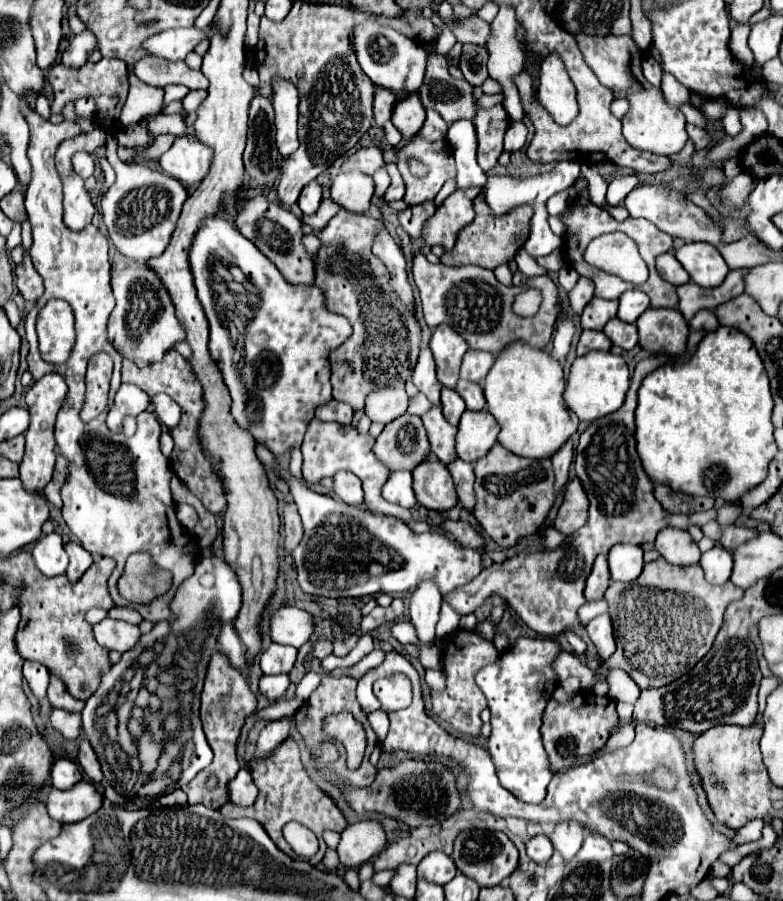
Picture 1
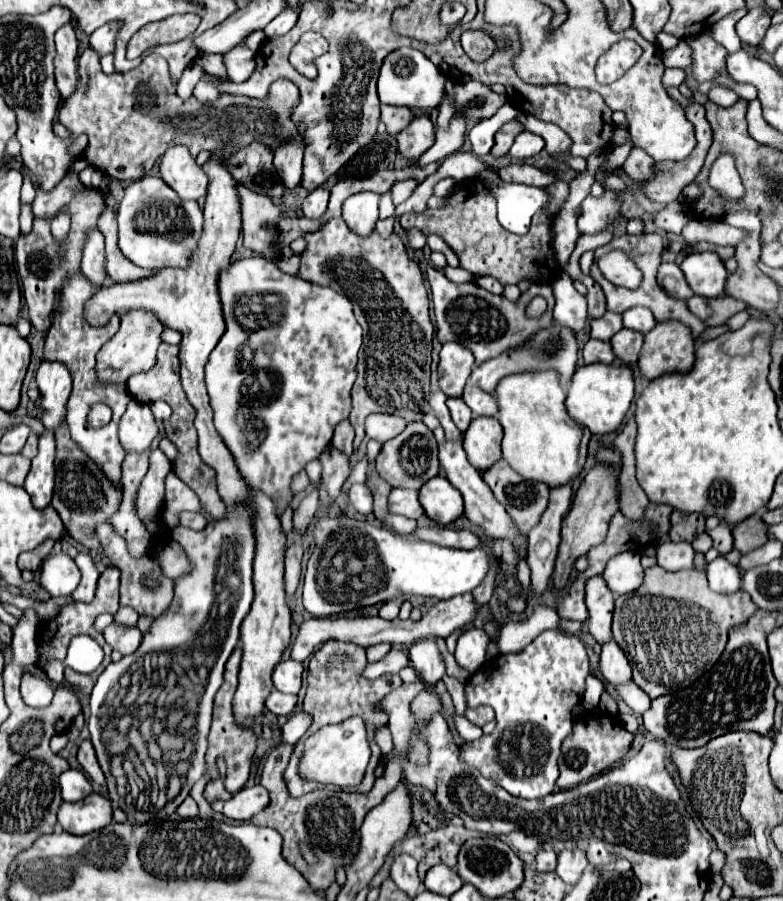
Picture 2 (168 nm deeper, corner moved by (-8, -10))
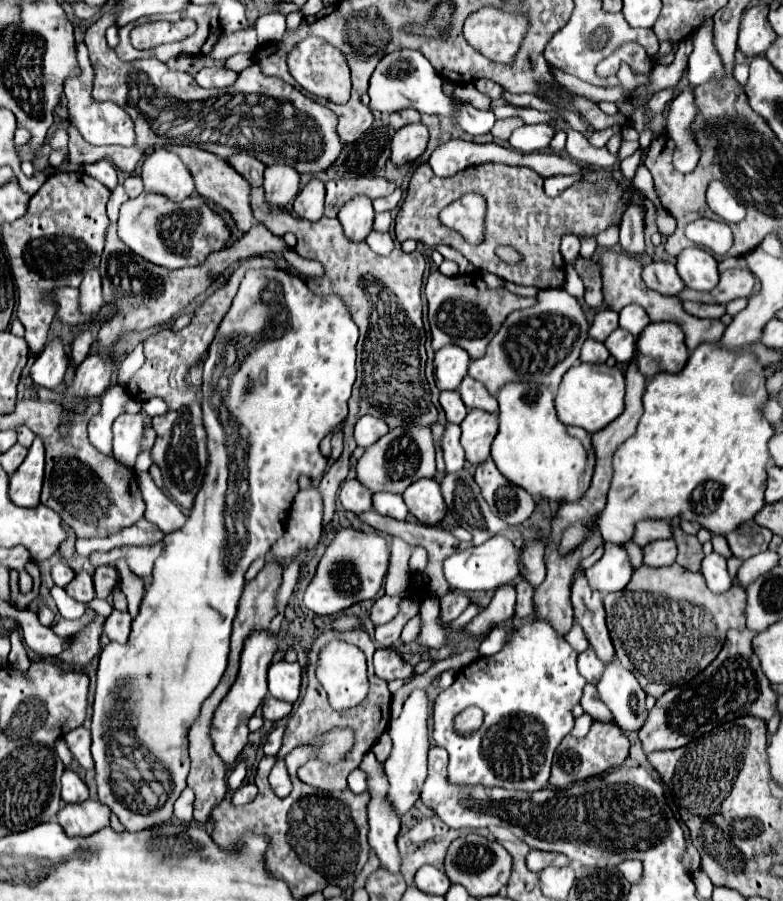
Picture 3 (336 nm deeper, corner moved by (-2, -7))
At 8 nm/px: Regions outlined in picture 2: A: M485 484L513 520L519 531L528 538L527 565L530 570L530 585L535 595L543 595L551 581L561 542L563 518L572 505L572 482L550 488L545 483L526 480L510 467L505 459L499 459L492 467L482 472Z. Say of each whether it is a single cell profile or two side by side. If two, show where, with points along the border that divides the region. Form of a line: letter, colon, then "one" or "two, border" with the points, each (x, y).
A: two, border (550, 488), (547, 506), (542, 512), (540, 519), (528, 531), (527, 535)

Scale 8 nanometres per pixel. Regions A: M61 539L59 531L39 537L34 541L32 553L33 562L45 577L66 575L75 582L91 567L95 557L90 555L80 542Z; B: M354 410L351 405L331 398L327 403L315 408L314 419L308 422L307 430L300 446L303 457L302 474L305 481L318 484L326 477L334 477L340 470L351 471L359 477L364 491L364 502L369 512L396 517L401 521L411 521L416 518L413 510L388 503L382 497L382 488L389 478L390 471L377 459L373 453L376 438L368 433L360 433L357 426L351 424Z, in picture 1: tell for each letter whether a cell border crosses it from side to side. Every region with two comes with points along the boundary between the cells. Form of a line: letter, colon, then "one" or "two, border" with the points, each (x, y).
A: two, border (65, 540), (63, 548), (67, 556), (67, 566), (64, 573)
B: two, border (314, 417), (316, 416), (321, 420), (335, 420), (339, 423), (350, 424)

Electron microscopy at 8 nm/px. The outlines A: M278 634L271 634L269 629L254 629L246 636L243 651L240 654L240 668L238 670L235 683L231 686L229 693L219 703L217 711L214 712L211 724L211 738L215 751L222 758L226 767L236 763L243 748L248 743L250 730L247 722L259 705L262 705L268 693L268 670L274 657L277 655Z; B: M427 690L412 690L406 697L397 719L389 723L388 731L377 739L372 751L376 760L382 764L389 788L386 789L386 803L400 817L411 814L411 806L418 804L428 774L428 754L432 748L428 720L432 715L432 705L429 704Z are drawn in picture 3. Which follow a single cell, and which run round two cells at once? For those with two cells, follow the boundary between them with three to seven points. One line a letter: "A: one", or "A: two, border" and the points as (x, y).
A: one
B: two, border (388, 731), (392, 746), (382, 765)

